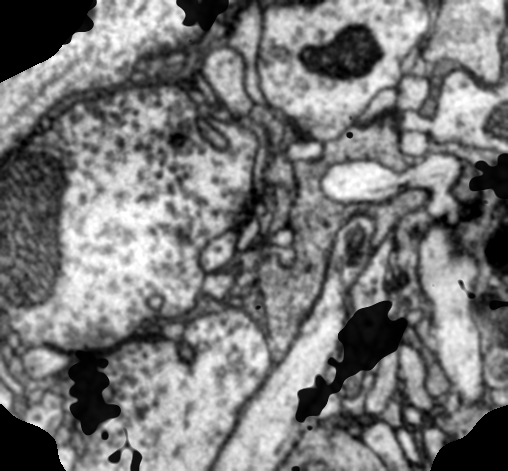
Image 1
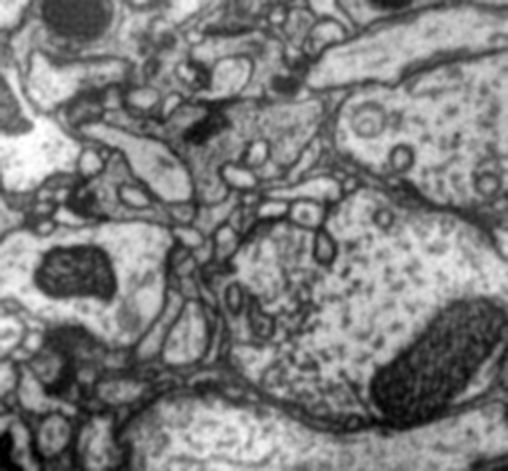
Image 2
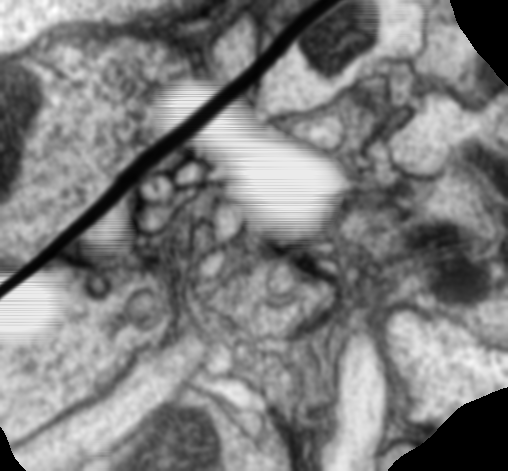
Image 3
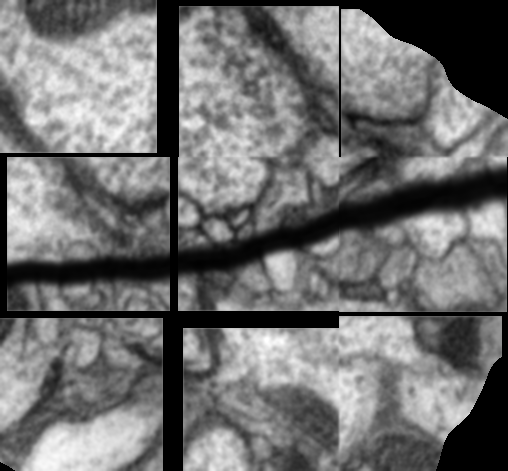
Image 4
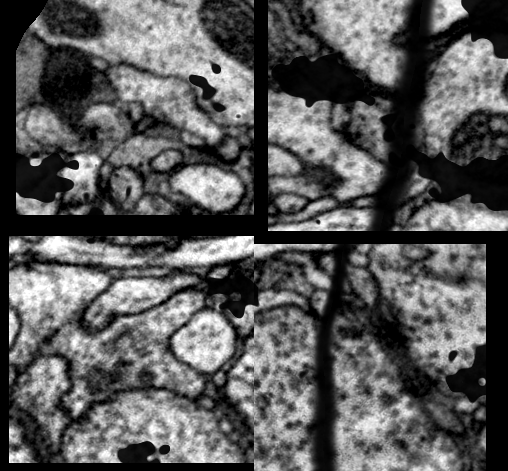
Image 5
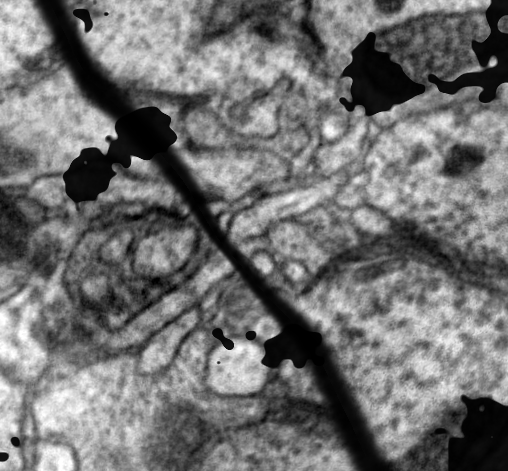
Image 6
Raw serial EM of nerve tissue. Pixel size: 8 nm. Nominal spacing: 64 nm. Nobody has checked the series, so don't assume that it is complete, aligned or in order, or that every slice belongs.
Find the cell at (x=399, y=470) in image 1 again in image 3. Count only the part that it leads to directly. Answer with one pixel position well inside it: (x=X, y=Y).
(x=248, y=405)

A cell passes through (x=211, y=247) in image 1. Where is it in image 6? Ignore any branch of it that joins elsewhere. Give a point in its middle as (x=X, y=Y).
(x=294, y=272)

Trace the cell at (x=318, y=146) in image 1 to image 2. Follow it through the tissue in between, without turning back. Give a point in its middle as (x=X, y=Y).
(x=186, y=237)

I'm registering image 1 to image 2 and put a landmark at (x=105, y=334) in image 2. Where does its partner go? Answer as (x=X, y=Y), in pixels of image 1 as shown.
(x=288, y=27)

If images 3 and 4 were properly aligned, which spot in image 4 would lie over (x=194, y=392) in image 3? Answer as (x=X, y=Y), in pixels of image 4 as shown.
(x=35, y=289)

